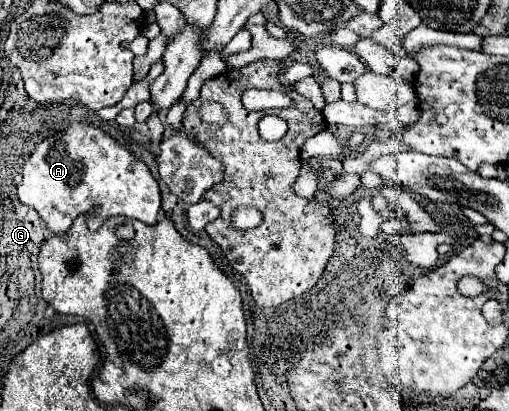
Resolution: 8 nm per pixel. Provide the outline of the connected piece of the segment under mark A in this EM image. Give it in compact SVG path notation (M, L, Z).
M75 121L67 129L51 133L33 147L23 175L27 183L23 181L19 187L19 199L39 213L51 233L67 233L75 217L89 215L93 207L101 207L101 211L97 217L89 215L89 229L97 229L111 215L133 217L147 225L157 223L161 191L151 169L99 127Z

